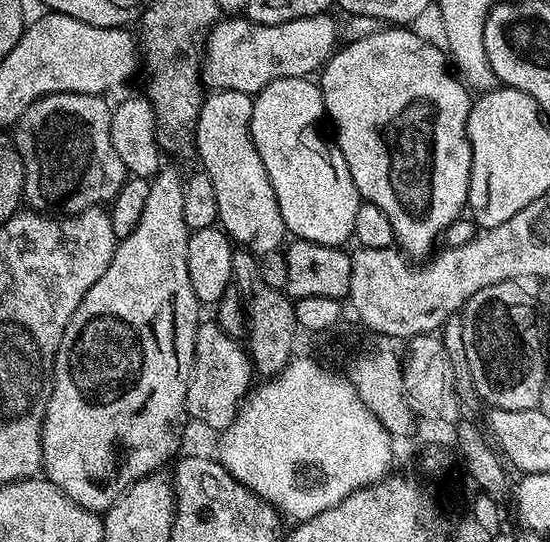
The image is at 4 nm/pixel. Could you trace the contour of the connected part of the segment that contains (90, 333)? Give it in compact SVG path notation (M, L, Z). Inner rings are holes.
M168 164L161 165L159 172L150 180L150 196L146 196L146 208L138 224L126 237L119 239L114 252L114 260L110 260L110 268L106 268L98 284L94 284L94 288L90 288L90 292L82 296L82 304L78 304L74 316L70 316L70 324L66 324L66 332L62 332L62 344L58 344L58 352L52 369L52 391L50 400L46 404L46 416L42 424L42 460L44 461L42 470L49 482L54 483L62 493L70 496L70 500L74 500L87 510L107 512L128 487L133 486L140 478L145 478L147 474L157 473L163 467L160 465L167 458L175 459L176 449L180 446L180 437L184 434L186 388L192 379L196 330L202 321L202 315L200 315L202 303L196 299L196 293L190 284L190 268L186 268L190 231L182 216L185 181L183 173L180 175L174 167Z

